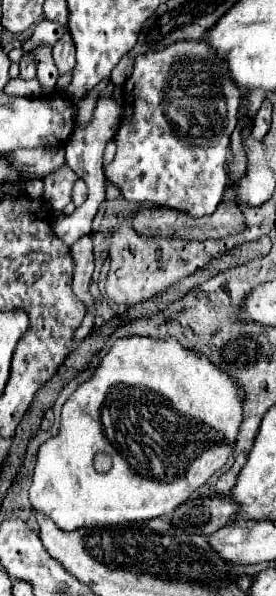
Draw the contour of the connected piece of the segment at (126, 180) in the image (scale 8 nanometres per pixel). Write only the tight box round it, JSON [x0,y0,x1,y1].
[105,40,241,216]

